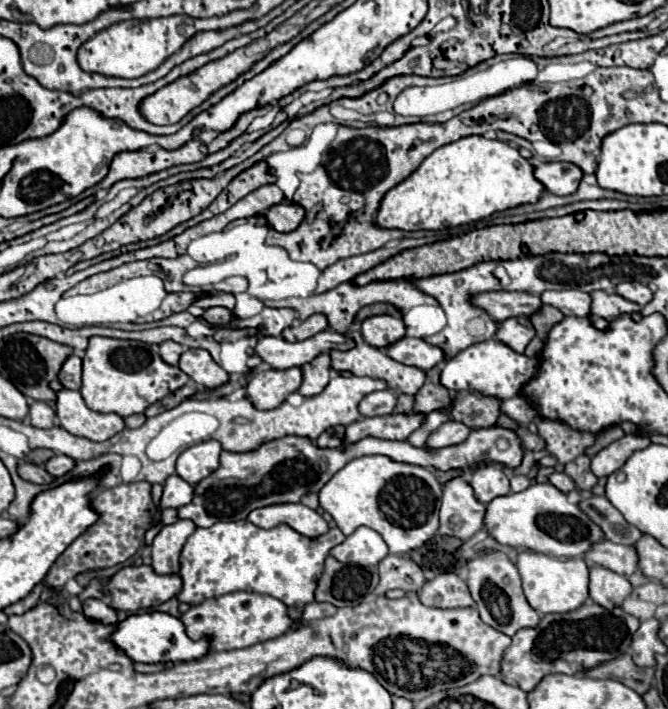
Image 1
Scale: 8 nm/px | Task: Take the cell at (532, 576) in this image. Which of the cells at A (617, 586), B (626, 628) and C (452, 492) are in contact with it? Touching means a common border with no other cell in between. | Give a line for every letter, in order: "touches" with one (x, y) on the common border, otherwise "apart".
A: touches (588, 582)
B: touches (565, 611)
C: apart

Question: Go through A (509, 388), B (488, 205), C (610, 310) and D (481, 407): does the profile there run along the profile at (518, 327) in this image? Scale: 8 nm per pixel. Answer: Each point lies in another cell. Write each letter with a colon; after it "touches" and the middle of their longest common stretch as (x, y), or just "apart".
A: touches (508, 346)
B: apart
C: apart
D: apart

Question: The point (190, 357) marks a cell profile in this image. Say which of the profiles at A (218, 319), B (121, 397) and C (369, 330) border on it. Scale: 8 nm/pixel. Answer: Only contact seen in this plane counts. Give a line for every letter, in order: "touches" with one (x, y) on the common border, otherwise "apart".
A: apart
B: touches (183, 372)
C: apart

